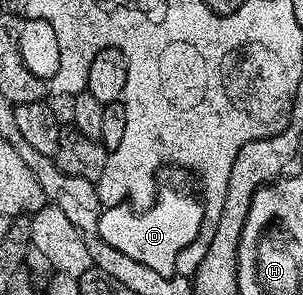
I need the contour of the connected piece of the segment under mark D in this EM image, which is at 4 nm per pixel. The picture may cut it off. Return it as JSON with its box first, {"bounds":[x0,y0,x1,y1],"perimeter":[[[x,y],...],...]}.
{"bounds":[98,192,198,276],"perimeter":[[[166,192],[162,200],[158,200],[158,208],[135,210],[129,203],[118,204],[114,208],[101,209],[98,225],[100,238],[108,242],[120,254],[128,254],[136,262],[144,262],[156,274],[170,276],[170,264],[174,264],[174,256],[178,256],[178,248],[198,232],[198,204],[194,200],[186,200],[182,192]]]}

